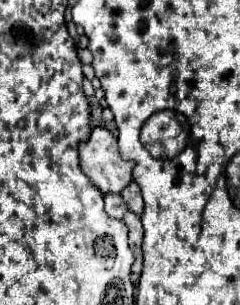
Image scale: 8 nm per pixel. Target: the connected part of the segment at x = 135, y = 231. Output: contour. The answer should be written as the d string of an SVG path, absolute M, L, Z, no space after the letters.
M127 211L123 217L125 225L129 227L129 247L135 253L135 263L133 263L133 275L139 277L143 271L143 251L141 248L143 240L143 226L139 215L135 215L133 211Z

